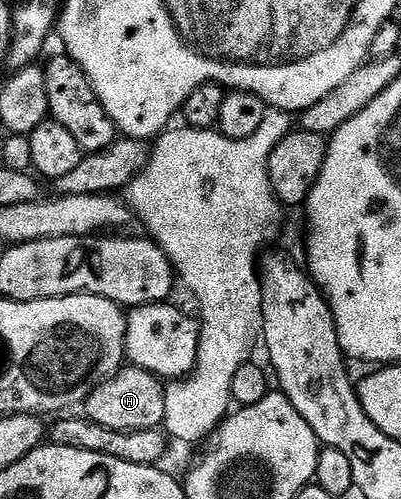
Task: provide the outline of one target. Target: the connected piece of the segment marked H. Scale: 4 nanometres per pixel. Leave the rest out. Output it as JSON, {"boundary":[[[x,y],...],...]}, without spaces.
{"boundary":[[[125,365],[106,383],[99,384],[90,393],[83,404],[84,414],[91,421],[116,431],[160,428],[165,421],[165,389],[166,384],[156,375],[132,365]]]}

